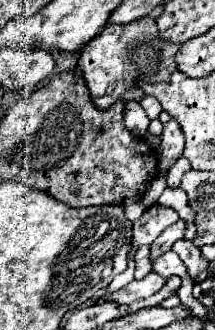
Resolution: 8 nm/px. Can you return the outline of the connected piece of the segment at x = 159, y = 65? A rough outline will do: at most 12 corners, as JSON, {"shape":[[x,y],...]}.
{"shape":[[153,19],[107,25],[77,59],[107,109],[135,79],[161,83],[179,45]]}

